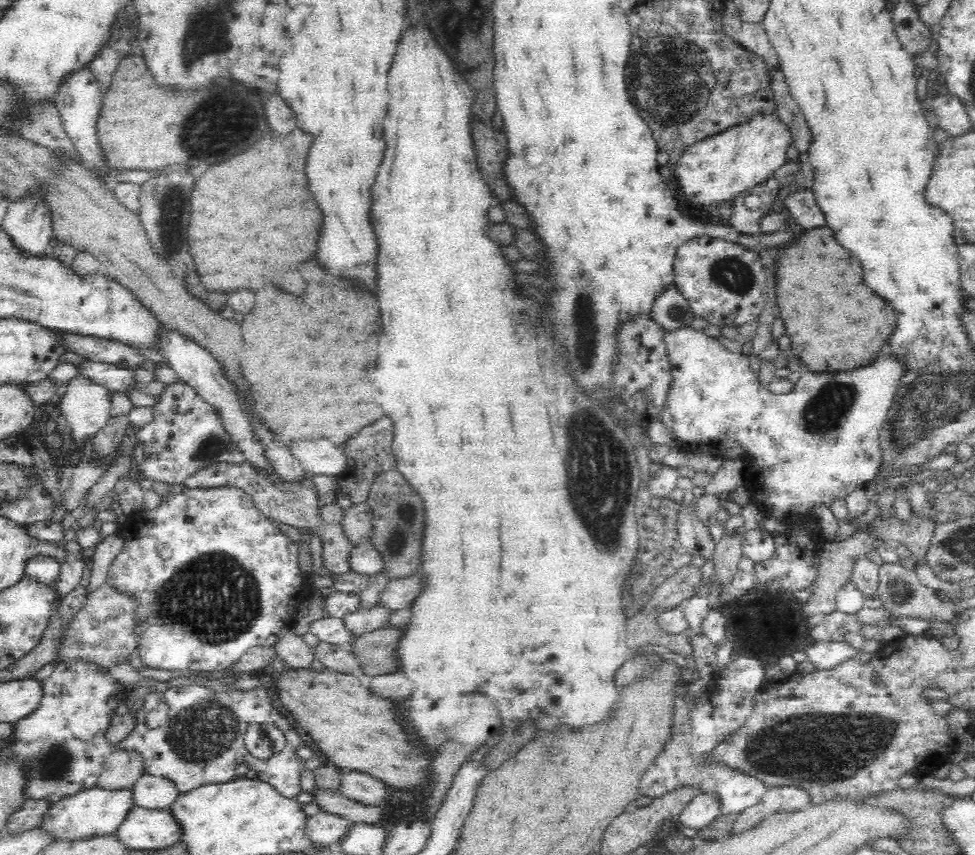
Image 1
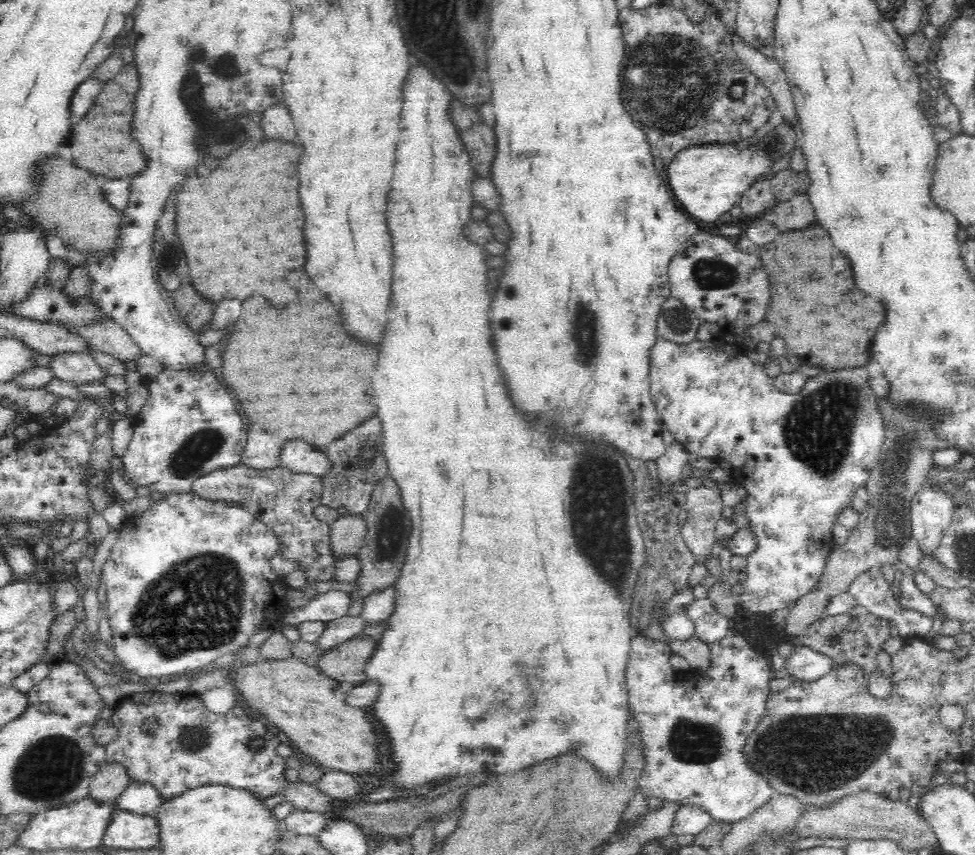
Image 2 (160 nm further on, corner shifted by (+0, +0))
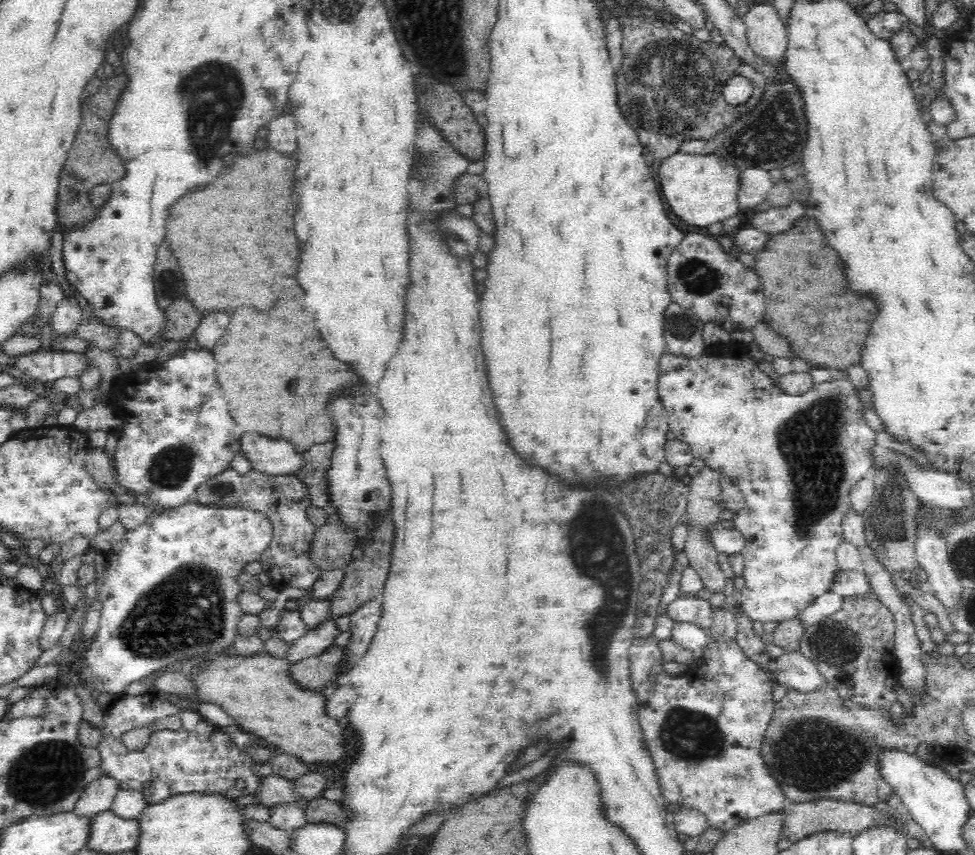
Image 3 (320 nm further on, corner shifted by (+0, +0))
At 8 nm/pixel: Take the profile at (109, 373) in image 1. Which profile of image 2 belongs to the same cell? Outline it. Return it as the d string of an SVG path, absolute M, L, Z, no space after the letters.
M86 353L56 354L51 357L48 367L54 371L54 376L76 384L102 384L102 380L108 376L92 355Z

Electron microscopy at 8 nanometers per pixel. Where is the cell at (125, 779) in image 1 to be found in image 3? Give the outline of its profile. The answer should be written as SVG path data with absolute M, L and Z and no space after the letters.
M101 774L82 792L78 802L74 804L74 811L81 816L94 818L99 812L111 808L114 796L120 790L120 784L112 776Z

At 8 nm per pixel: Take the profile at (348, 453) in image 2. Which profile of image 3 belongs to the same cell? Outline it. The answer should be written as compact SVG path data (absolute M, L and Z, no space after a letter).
M336 443L316 444L308 452L304 452L304 470L296 472L310 489L311 504L323 509L333 510L332 493L330 493L330 468L332 468L332 454Z

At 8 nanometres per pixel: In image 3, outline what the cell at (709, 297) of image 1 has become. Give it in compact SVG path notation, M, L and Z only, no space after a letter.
M703 232L686 234L667 260L667 286L672 303L682 306L700 321L714 322L729 333L752 330L763 322L766 298L761 276L756 269L744 266L735 251L728 254L716 237Z

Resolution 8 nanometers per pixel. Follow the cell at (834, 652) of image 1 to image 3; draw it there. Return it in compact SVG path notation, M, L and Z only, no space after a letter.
M800 650L785 652L774 661L776 670L773 672L773 679L787 689L794 688L803 693L810 693L825 681L818 664L804 656Z

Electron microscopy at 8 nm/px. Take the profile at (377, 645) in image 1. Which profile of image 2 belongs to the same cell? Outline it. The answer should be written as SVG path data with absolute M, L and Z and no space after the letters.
M354 637L325 651L317 666L324 675L340 681L346 690L368 679L366 664L378 649L380 637Z

